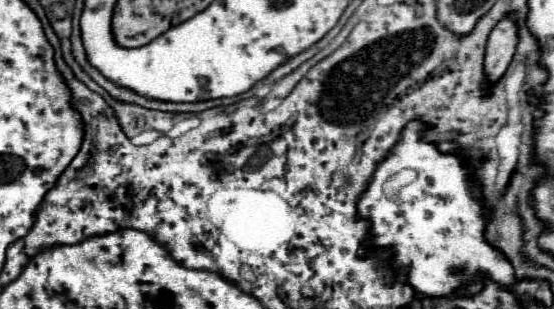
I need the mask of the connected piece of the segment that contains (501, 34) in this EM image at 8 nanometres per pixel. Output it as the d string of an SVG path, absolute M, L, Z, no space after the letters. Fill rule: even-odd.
M505 17L491 31L487 41L487 53L485 53L485 73L491 83L497 81L507 71L515 55L517 41L519 41L517 21L513 17Z

